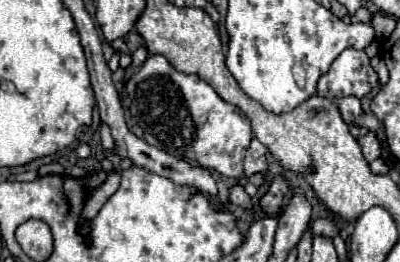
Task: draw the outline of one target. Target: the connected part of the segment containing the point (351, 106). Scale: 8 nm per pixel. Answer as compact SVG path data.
M347 96L347 98L339 98L337 100L339 104L339 110L341 110L341 116L347 124L355 124L355 118L363 114L363 108L361 108L361 102L359 98L355 96Z

